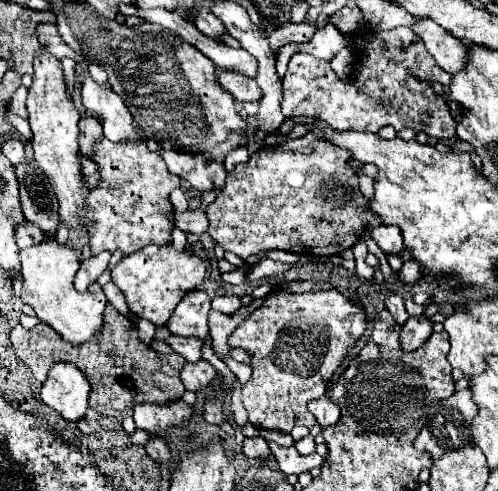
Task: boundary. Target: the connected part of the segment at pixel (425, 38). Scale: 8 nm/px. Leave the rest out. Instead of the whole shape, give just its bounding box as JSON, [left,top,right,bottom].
[411,17,463,71]

